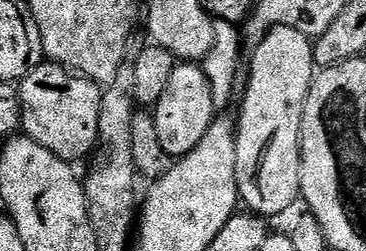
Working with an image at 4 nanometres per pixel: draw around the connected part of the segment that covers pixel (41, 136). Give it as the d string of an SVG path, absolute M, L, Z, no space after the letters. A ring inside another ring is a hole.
M37 64L17 85L22 103L22 127L44 150L52 150L56 158L79 162L95 151L100 126L102 88L95 81L60 64Z

